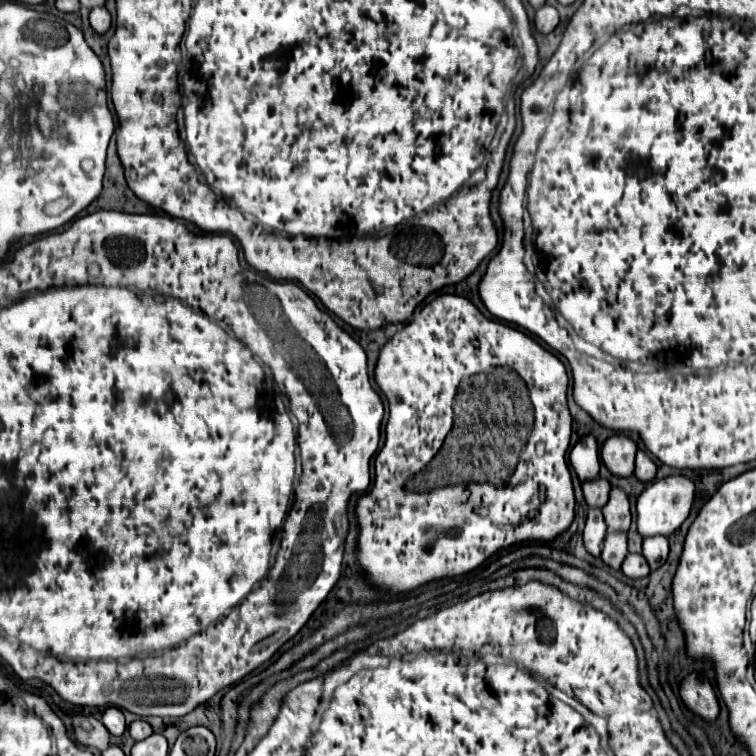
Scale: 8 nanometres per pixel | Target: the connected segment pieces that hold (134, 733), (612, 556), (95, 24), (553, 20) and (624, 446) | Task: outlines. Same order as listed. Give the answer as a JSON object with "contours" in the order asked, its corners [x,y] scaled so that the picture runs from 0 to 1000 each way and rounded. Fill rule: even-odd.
{"contours":[[[[177,952],[177,955],[172,958],[169,968],[172,968],[172,974],[175,974],[177,979],[190,979],[190,976],[196,976],[196,974],[201,971],[201,960],[198,960],[193,952]]],[[[810,704],[799,712],[799,720],[796,720],[796,741],[817,754],[823,749],[823,741],[825,735],[831,733],[831,720],[828,720],[828,704]]],[[[127,8],[119,13],[119,34],[130,42],[130,45],[138,45],[143,37],[146,37],[146,19],[138,8]]],[[[720,5],[717,11],[712,11],[712,16],[709,16],[709,40],[712,42],[728,45],[738,34],[738,29],[741,29],[741,21],[733,8]]],[[[812,574],[799,585],[794,603],[810,627],[833,630],[839,624],[841,595],[844,595],[844,590],[836,579],[825,577],[825,574]]]]}

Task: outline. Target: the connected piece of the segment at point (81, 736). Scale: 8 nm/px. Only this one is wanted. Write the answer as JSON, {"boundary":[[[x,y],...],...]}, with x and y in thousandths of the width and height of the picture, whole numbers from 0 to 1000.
{"boundary":[[[111,944],[98,947],[95,963],[98,963],[98,979],[108,987],[124,987],[130,992],[146,987],[146,968],[124,947],[111,947]]]}

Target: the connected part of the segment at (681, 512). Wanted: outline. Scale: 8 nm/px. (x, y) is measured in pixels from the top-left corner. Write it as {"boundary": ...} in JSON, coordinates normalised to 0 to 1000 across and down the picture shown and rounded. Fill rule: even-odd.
{"boundary":[[[884,630],[868,638],[860,638],[852,651],[844,656],[841,680],[844,680],[844,704],[854,712],[862,706],[889,706],[910,685],[918,667],[921,643],[907,630]]]}

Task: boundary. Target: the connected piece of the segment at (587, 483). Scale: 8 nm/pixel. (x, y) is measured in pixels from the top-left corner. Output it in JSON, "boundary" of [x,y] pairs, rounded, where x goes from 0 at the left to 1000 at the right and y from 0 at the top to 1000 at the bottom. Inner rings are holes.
{"boundary":[[[788,632],[788,635],[772,635],[770,638],[770,648],[772,648],[772,659],[775,659],[778,669],[796,672],[804,664],[807,646],[810,643],[802,632]]]}

